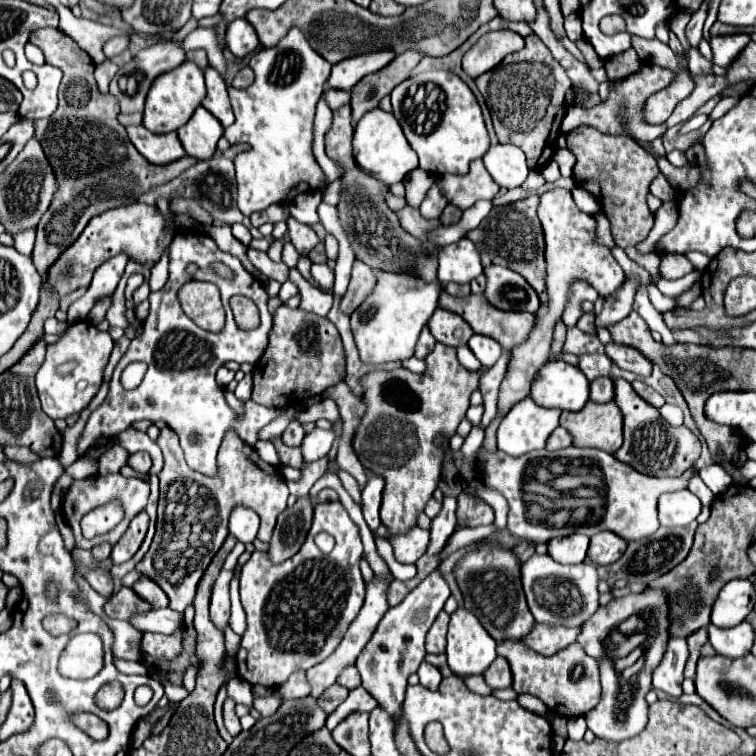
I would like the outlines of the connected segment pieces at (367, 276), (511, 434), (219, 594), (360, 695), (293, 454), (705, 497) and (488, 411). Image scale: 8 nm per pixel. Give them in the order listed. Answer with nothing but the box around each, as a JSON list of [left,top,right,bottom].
[[340,261,376,315],[498,397,560,457],[210,543,244,631],[326,687,376,731],[270,437,304,469],[688,475,714,507],[480,351,510,429]]

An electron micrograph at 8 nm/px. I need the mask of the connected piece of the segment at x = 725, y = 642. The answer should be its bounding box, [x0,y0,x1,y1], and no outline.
[708,621,754,657]

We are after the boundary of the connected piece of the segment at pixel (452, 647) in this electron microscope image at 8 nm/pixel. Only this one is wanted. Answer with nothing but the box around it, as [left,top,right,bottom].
[446,607,498,677]

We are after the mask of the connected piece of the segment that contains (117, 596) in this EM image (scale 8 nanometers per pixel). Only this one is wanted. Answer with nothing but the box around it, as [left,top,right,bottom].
[104,587,152,621]

